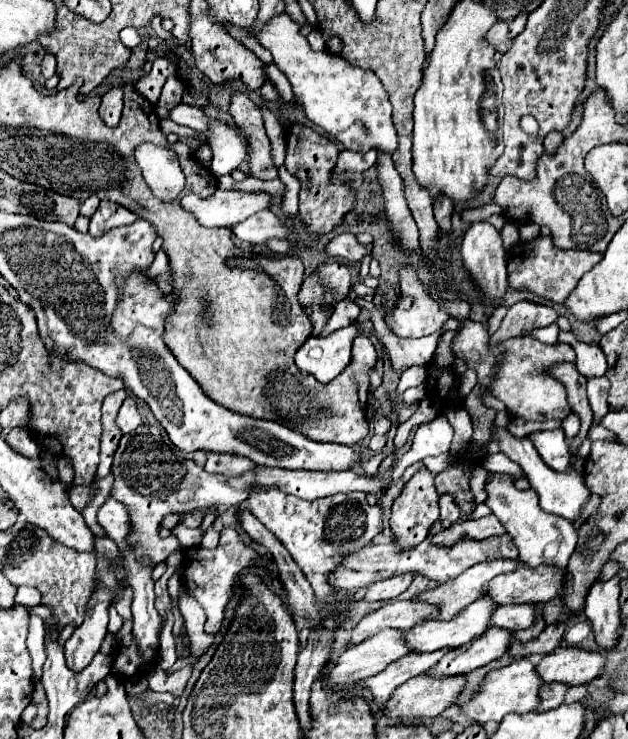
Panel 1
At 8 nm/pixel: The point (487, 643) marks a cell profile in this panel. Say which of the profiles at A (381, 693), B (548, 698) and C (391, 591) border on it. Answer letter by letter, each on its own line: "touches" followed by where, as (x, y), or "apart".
A: touches (437, 662)
B: apart
C: apart

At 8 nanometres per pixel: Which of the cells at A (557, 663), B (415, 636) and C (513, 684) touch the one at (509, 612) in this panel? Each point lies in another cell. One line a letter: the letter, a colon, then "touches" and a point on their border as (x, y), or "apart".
A: apart
B: touches (490, 617)
C: apart

